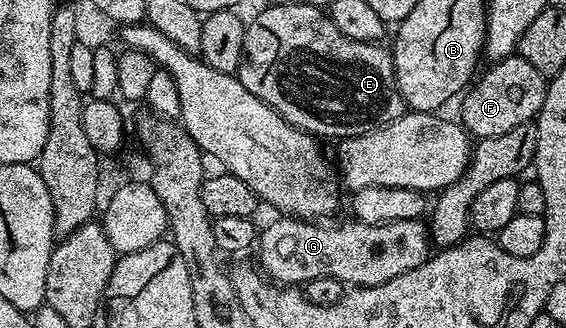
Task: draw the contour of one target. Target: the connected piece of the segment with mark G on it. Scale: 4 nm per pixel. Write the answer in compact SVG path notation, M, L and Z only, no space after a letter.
M287 215L275 219L259 234L258 268L269 281L285 287L300 287L319 277L333 277L345 287L374 287L422 267L430 256L430 229L423 220L363 225L355 219L301 219Z

